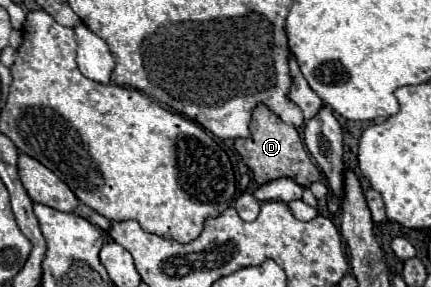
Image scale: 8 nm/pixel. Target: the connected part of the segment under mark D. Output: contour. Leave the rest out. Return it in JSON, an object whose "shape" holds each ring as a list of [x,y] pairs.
{"shape":[[[259,104],[253,110],[249,130],[251,130],[249,138],[237,138],[235,140],[235,150],[241,154],[243,162],[249,166],[249,170],[253,174],[253,180],[259,186],[263,186],[263,184],[267,184],[275,178],[291,178],[299,186],[309,188],[313,182],[323,180],[319,168],[311,160],[311,156],[309,156],[309,152],[307,152],[307,148],[305,148],[295,126],[283,122],[279,116],[271,114],[265,106]]]}

